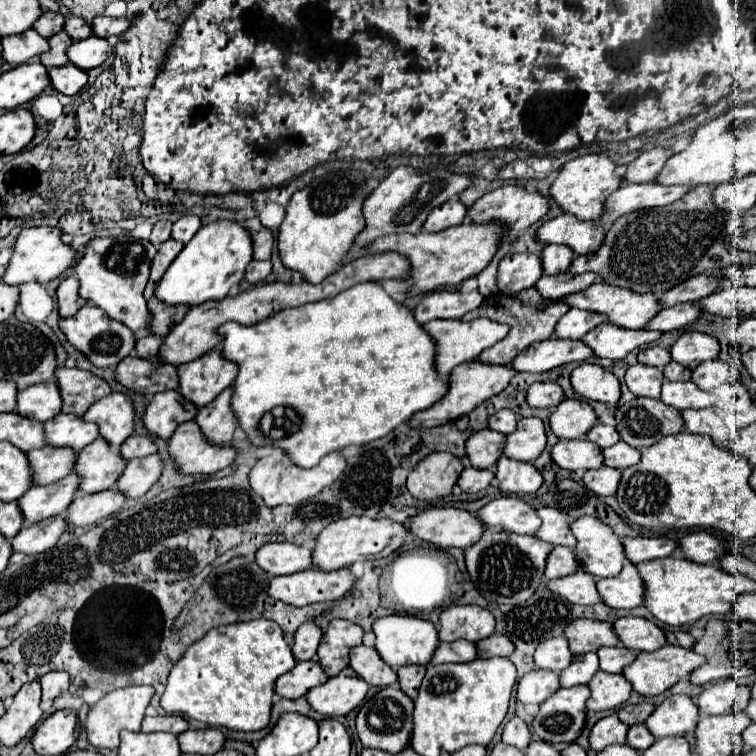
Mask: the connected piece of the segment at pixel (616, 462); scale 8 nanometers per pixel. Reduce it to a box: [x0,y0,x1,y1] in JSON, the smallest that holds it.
[601,441,641,469]

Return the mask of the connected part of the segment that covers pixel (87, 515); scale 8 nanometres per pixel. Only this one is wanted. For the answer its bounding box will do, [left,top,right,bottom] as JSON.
[67,487,127,527]

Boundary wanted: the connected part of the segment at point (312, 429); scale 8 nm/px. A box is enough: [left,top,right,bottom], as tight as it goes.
[219,281,449,467]

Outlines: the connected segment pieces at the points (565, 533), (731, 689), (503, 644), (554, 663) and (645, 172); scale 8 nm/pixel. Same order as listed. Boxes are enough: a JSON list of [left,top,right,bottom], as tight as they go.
[[537,507,577,549],[697,679,751,715],[475,635,513,657],[535,637,571,671],[623,147,675,183]]

